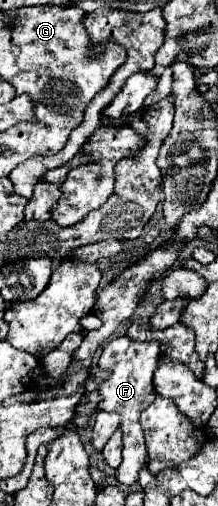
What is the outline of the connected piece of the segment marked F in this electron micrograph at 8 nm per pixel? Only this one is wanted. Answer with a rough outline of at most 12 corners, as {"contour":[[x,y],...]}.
{"contour":[[110,340],[98,410],[120,414],[124,460],[116,478],[138,480],[148,460],[140,412],[156,392],[160,342]]}

